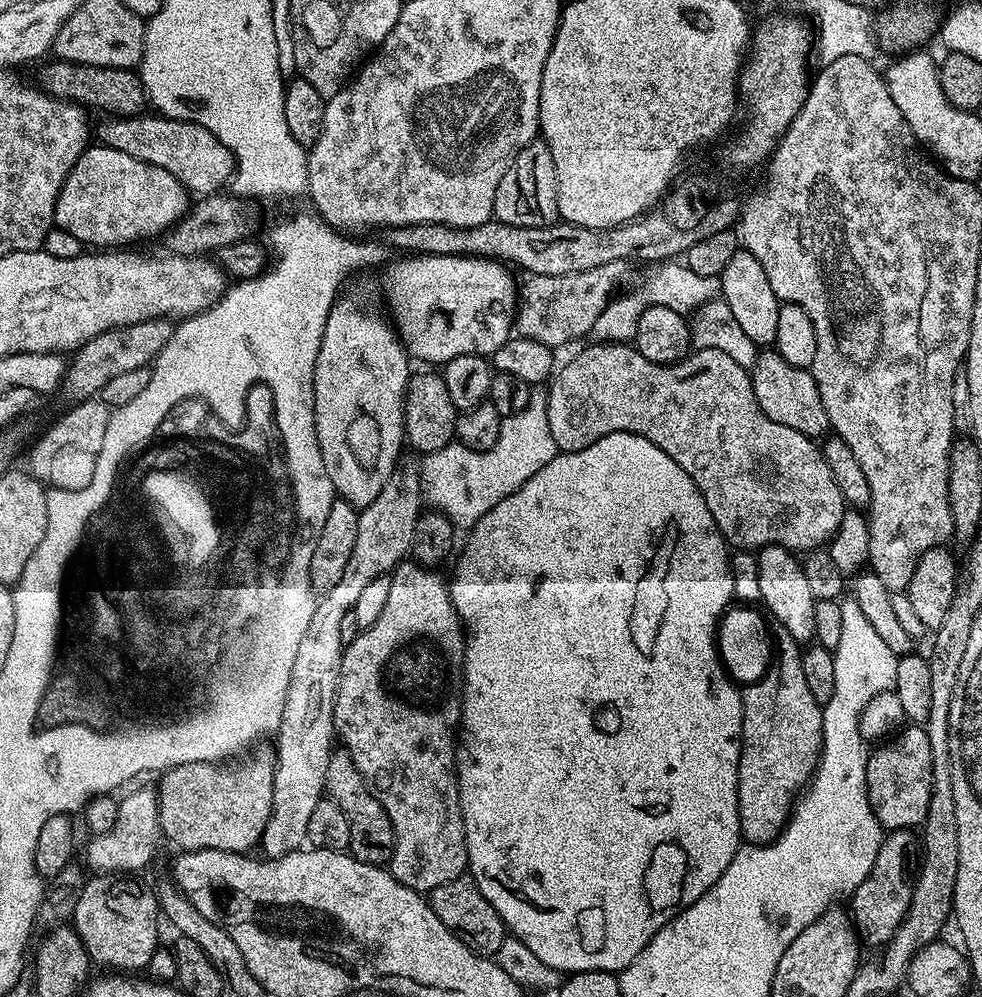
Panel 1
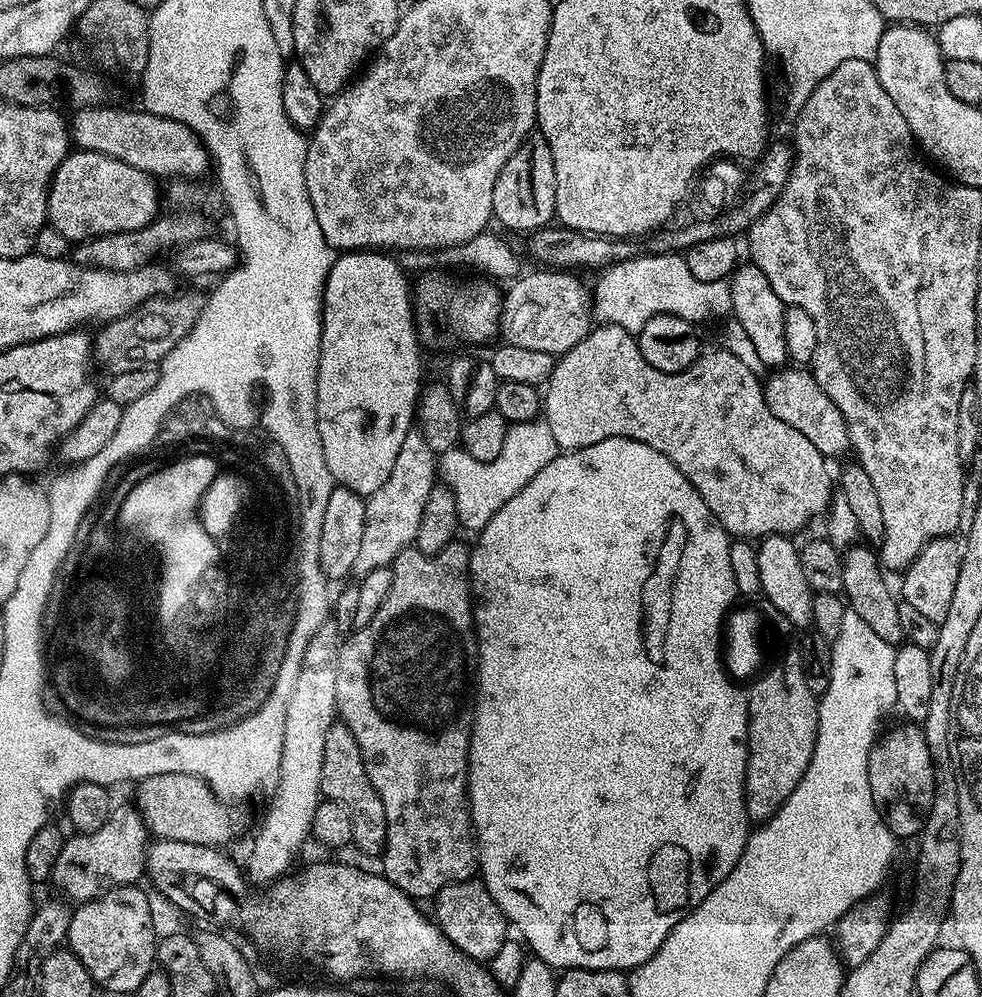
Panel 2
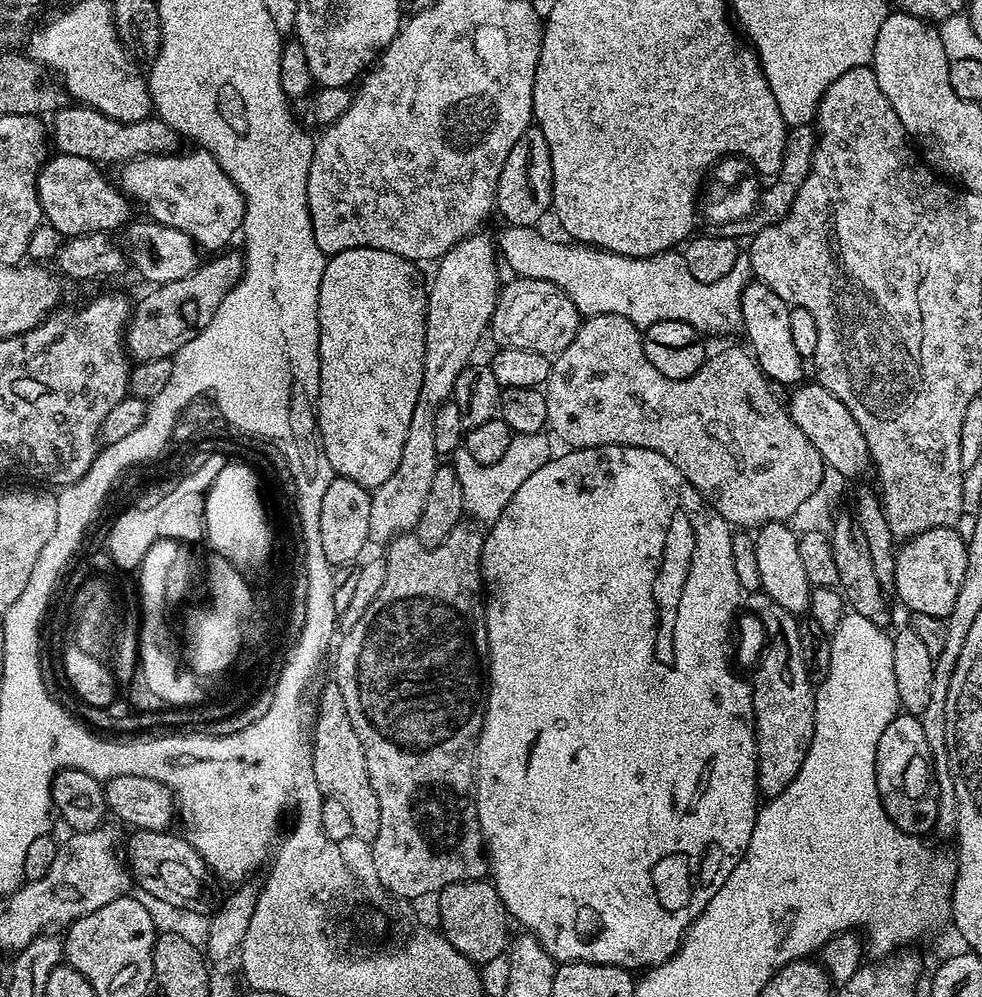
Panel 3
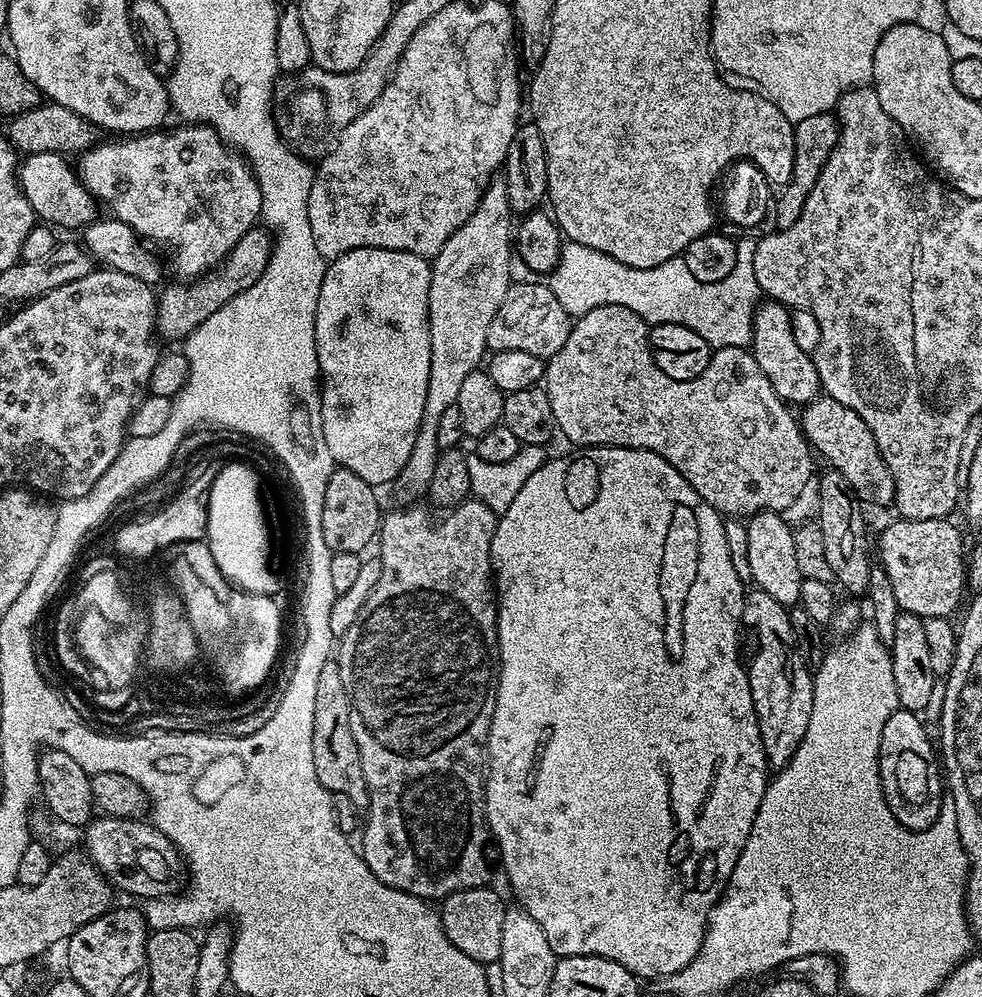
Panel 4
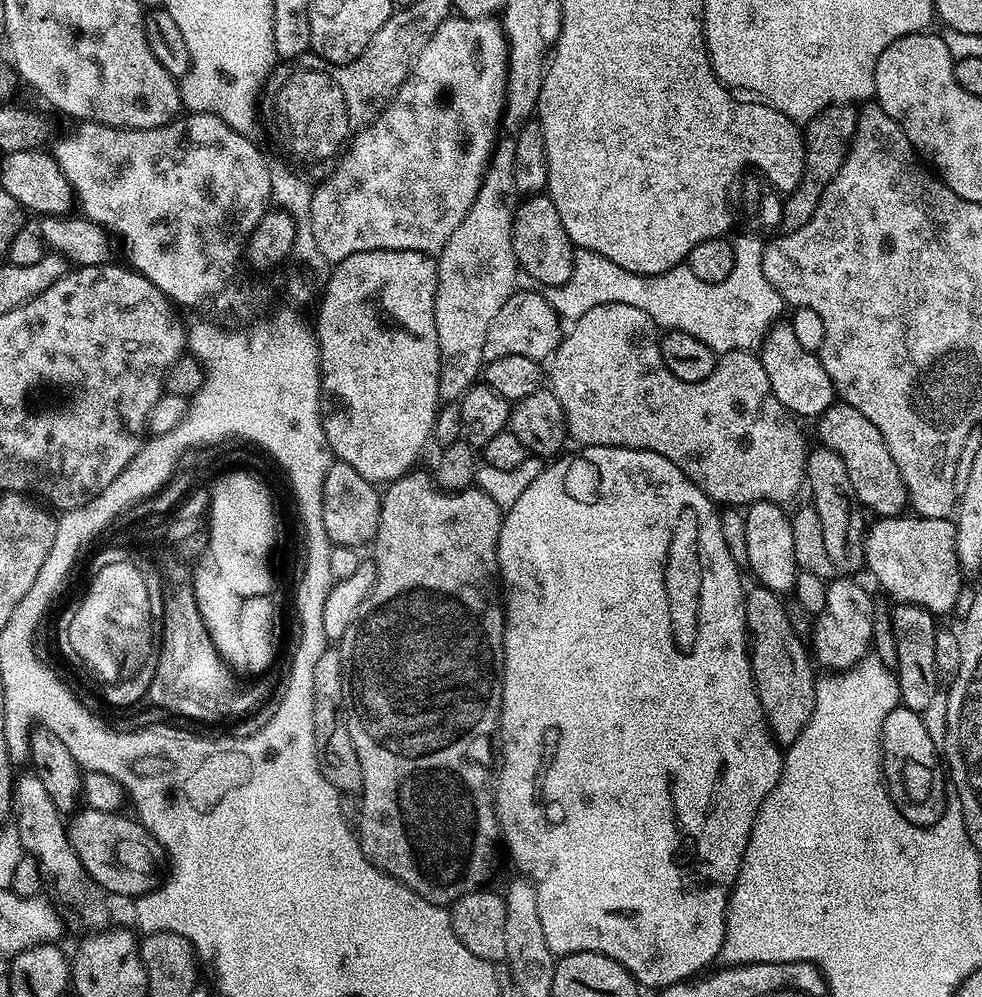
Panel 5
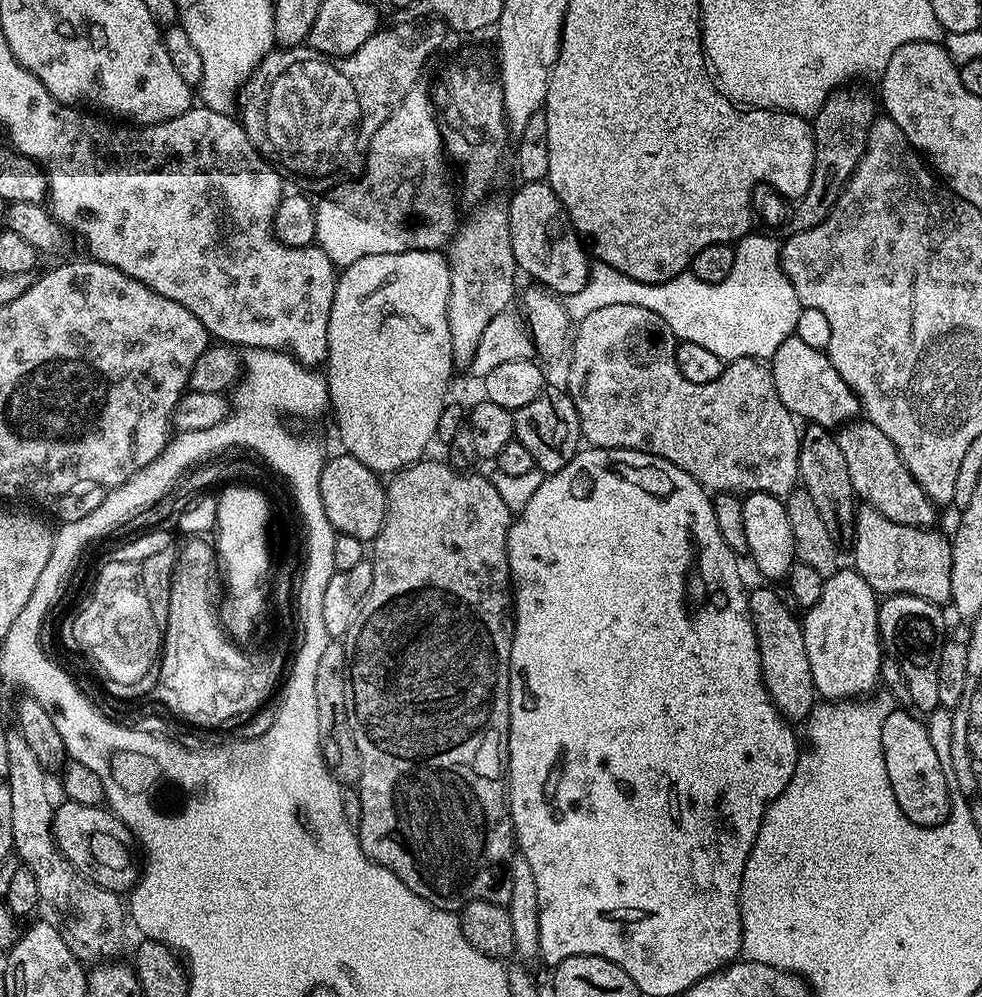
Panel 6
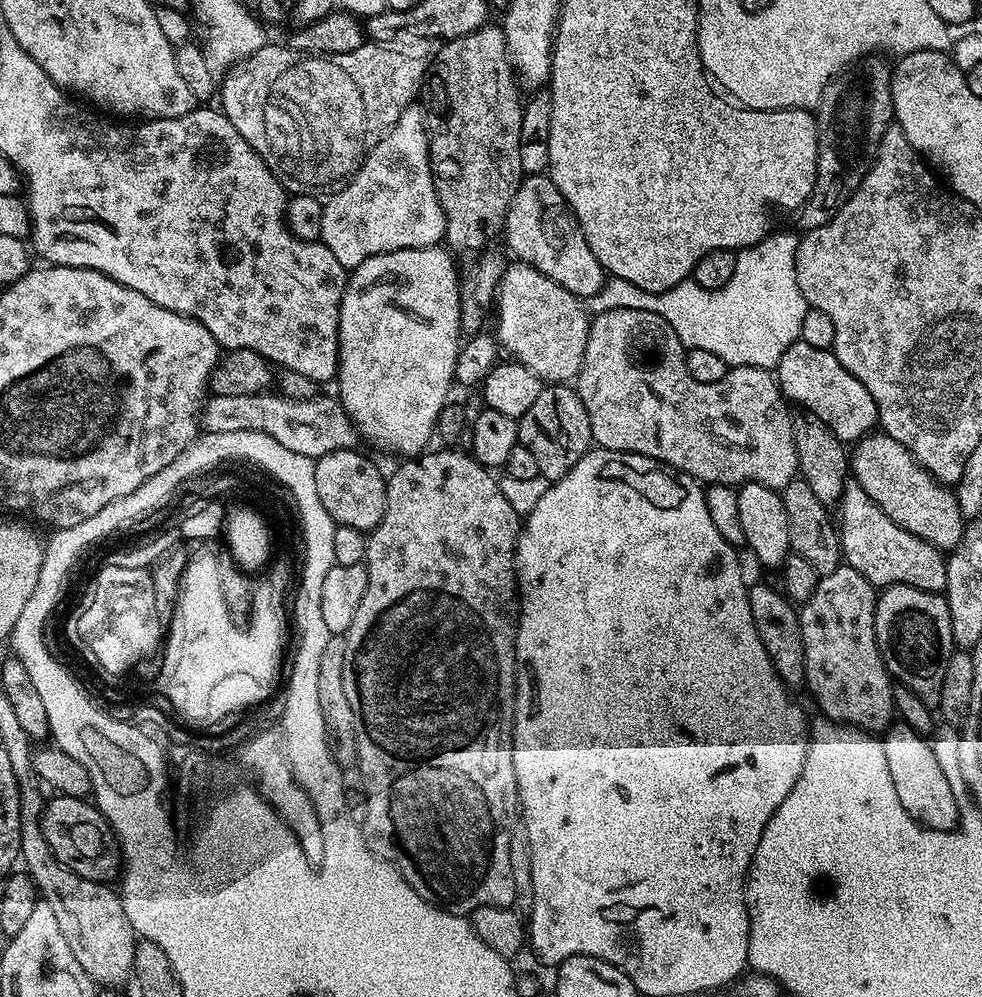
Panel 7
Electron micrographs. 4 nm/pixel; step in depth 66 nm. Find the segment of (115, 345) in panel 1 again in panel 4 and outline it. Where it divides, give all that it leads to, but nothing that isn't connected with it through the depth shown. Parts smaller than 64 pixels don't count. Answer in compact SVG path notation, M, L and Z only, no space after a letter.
M254 226L242 234L242 238L238 238L236 245L224 255L219 266L187 282L176 282L180 284L170 285L164 293L161 291L156 302L156 332L168 340L183 341L198 326L202 326L210 314L222 310L226 302L254 286L254 282L264 273L273 243L267 228Z

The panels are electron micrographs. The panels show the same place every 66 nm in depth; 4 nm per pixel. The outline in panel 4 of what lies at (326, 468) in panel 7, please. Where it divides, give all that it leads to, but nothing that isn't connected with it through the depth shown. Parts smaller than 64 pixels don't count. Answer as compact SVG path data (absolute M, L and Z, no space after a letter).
M337 467L326 482L326 498L322 498L322 538L332 552L363 553L368 543L377 539L382 519L382 507L376 497L377 489L371 484L362 482L358 474Z

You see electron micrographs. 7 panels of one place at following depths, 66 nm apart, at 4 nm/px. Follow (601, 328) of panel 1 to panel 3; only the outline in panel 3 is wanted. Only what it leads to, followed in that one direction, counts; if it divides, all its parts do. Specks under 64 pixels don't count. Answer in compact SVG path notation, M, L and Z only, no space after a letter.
M523 224L504 226L504 229L500 232L500 240L498 236L498 252L502 257L503 263L504 260L508 263L508 268L512 271L511 275L513 277L521 280L534 278L542 282L550 282L554 286L561 288L570 298L570 302L574 302L576 311L580 313L581 317L587 318L590 316L597 316L598 314L618 314L622 318L634 322L634 326L641 330L654 326L654 324L658 322L677 320L678 322L689 323L690 326L696 328L701 334L707 334L707 332L709 332L712 336L724 336L727 332L739 333L741 331L744 322L742 318L742 290L750 283L750 277L752 276L752 261L748 259L747 255L741 254L738 258L738 262L734 262L734 270L730 270L730 274L726 274L726 278L722 278L719 282L698 282L698 278L694 278L694 274L690 274L690 270L686 270L684 257L676 250L660 252L657 256L619 256L613 252L606 252L603 248L585 246L579 242L564 242L568 244L559 244L556 240L543 240L536 231L537 229L535 227L525 226Z

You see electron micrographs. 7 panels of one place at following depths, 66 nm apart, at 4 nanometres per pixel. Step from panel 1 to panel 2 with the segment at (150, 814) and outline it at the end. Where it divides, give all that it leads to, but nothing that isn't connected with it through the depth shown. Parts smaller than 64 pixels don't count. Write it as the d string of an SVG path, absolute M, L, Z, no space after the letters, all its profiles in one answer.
M113 807L99 830L88 835L72 834L58 854L58 862L50 877L51 883L61 888L63 895L72 902L95 900L109 888L136 884L145 875L144 853L148 850L150 833L135 807Z

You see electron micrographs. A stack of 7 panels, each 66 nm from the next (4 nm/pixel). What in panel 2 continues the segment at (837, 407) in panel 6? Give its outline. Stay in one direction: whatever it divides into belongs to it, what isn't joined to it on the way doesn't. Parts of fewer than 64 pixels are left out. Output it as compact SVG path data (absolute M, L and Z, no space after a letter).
M744 262L737 267L728 280L730 298L732 299L731 315L742 322L742 330L750 337L754 351L758 353L761 365L768 370L776 370L789 363L786 350L786 322L784 321L785 305L770 286L770 278L762 274L758 265Z

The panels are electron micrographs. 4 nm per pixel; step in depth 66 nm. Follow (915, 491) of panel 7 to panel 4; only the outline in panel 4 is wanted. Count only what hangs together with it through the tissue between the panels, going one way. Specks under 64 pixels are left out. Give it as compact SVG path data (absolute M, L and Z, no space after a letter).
M821 394L815 400L803 405L799 413L800 431L815 455L825 460L827 467L833 472L842 474L842 478L852 489L855 499L868 504L877 504L884 508L893 503L896 498L894 478L878 450L878 442L874 442L874 434L870 434L870 426L850 410L850 406L842 406L827 394Z

